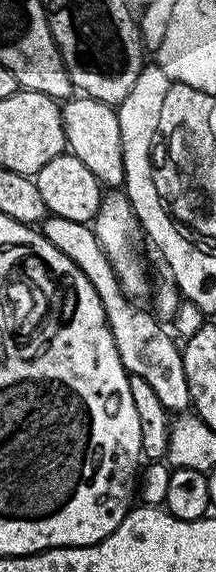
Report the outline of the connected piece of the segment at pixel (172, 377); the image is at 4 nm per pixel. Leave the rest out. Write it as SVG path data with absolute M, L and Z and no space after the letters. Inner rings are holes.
M47 216L42 222L42 232L62 255L66 255L94 283L98 291L98 299L102 299L102 307L106 311L106 319L110 327L110 335L114 335L114 347L118 347L118 359L122 359L124 369L129 375L138 379L146 379L158 395L158 403L168 410L169 414L180 415L191 406L192 396L186 383L186 367L184 355L179 344L172 342L172 337L163 329L165 327L151 312L139 309L137 302L122 291L122 283L118 283L118 275L114 275L114 267L110 267L110 259L106 259L106 251L98 243L95 232L88 225L74 223L74 219Z

